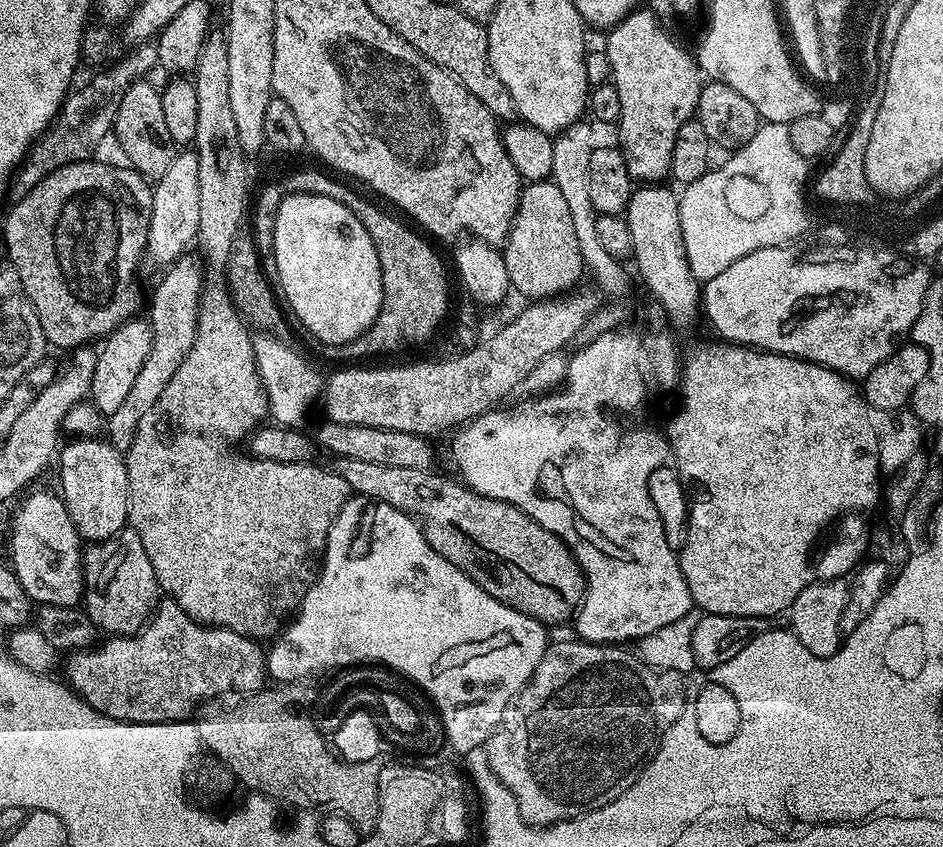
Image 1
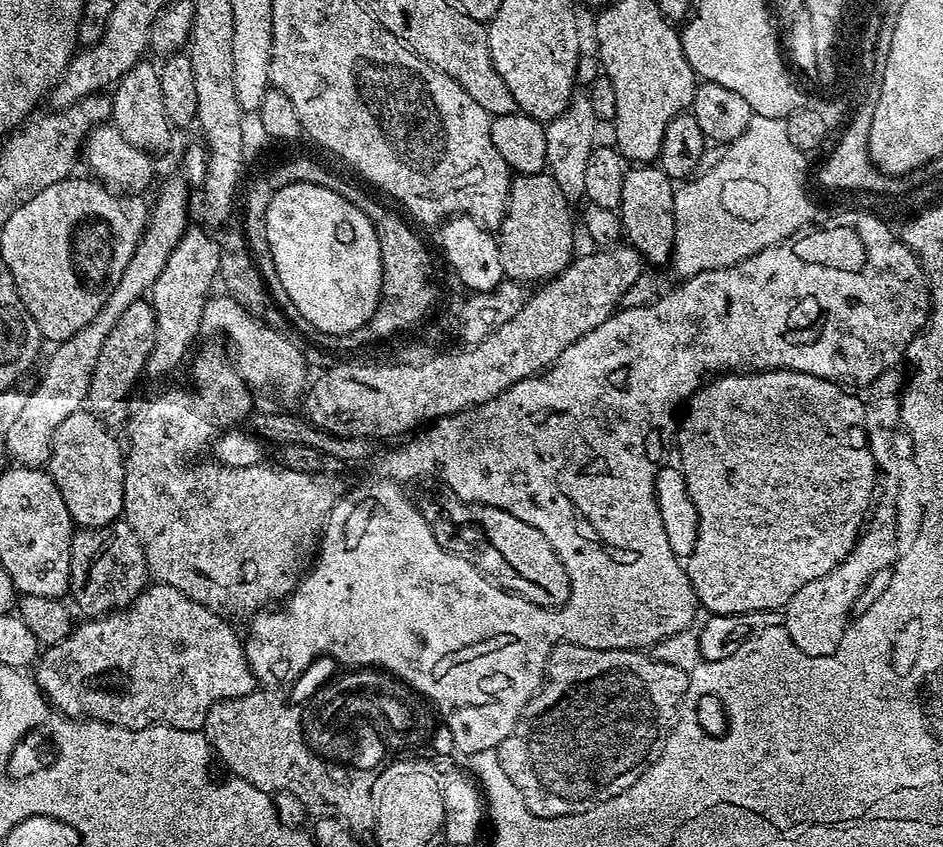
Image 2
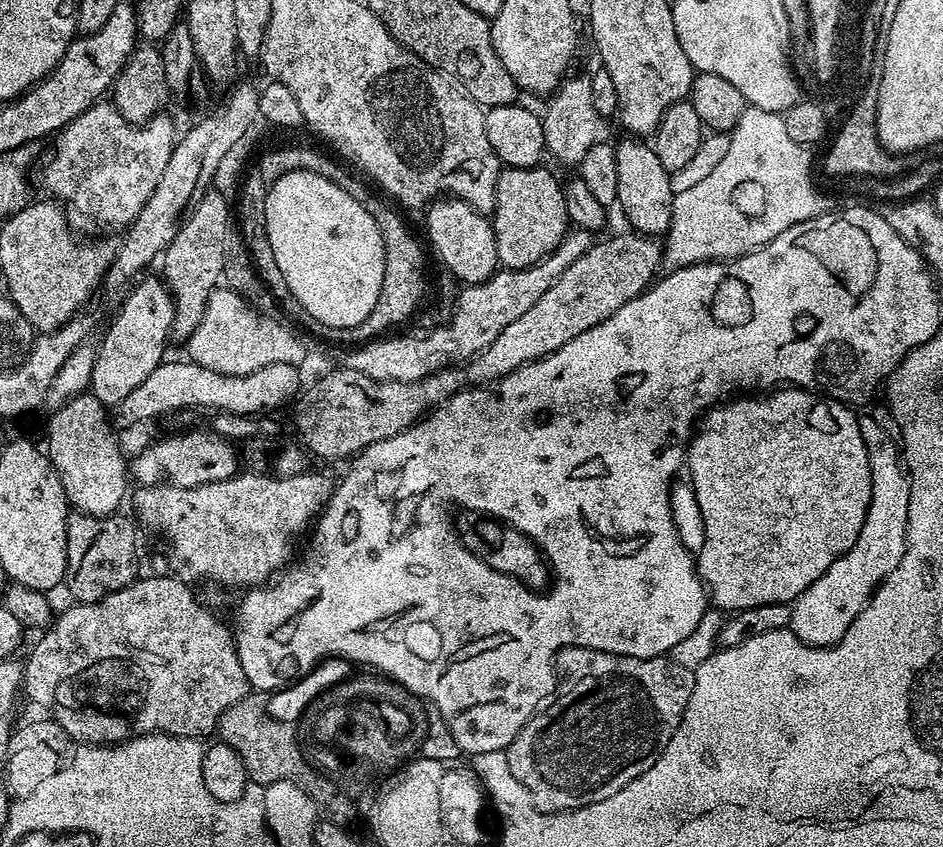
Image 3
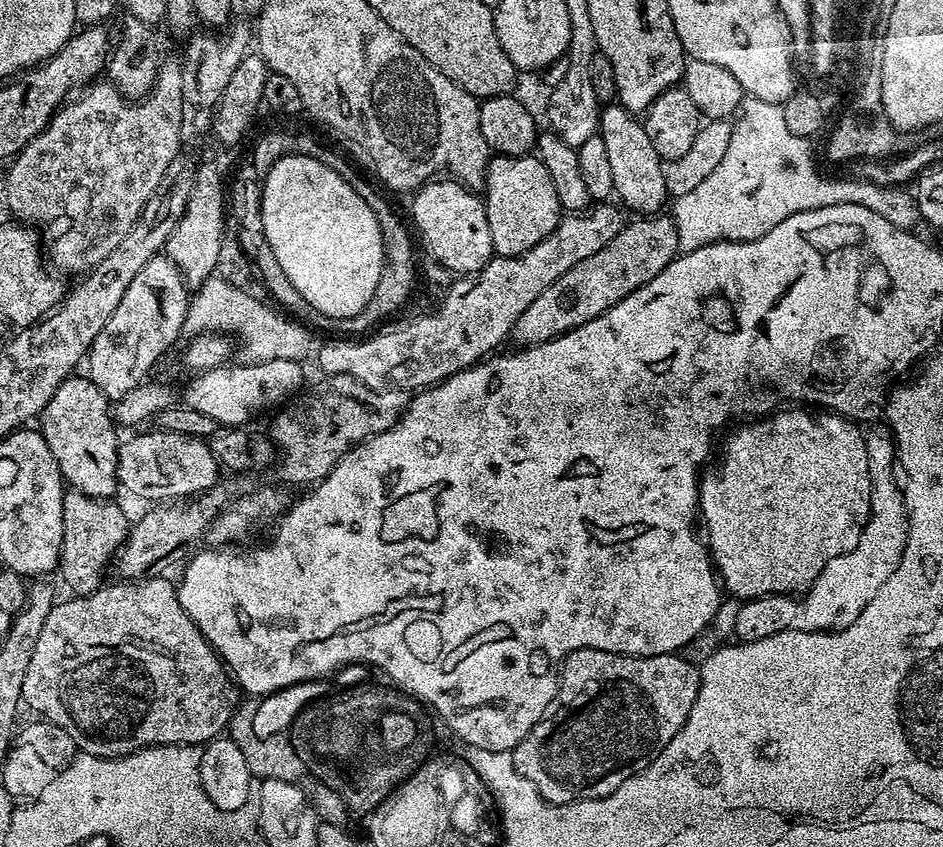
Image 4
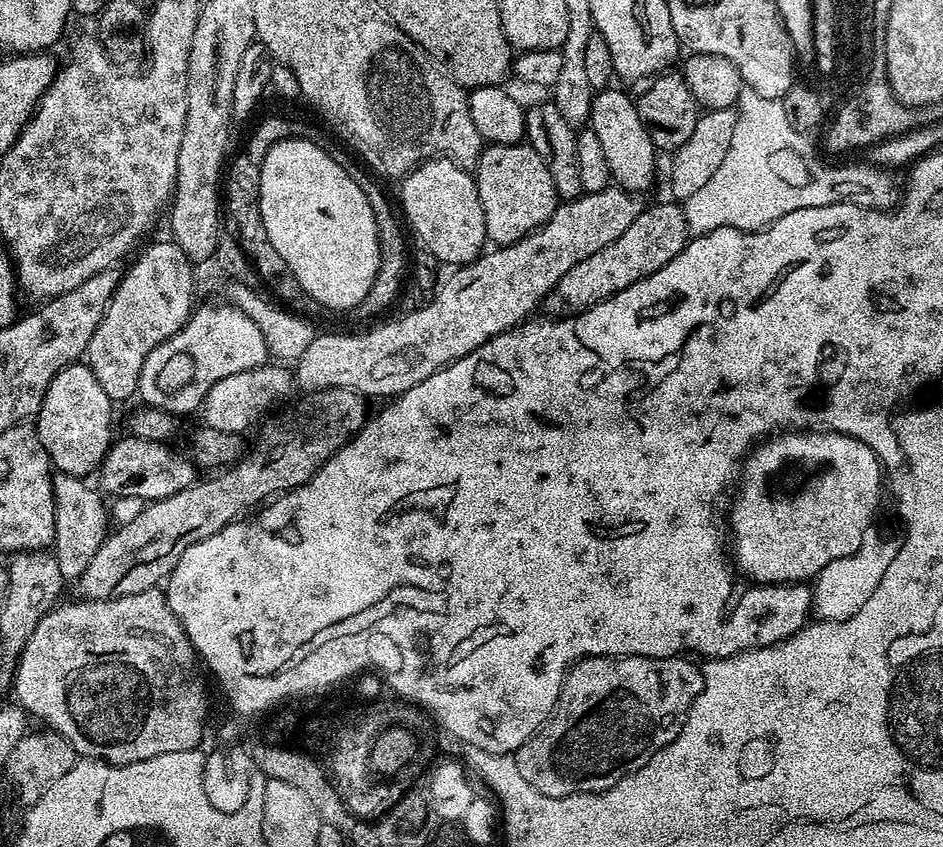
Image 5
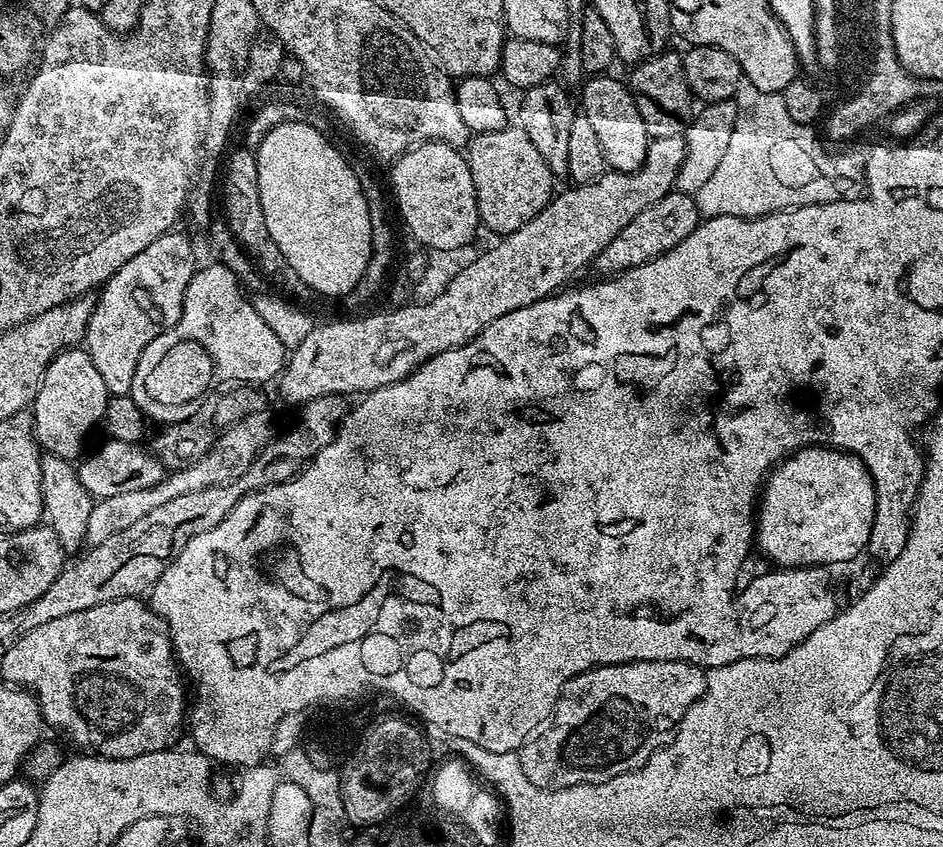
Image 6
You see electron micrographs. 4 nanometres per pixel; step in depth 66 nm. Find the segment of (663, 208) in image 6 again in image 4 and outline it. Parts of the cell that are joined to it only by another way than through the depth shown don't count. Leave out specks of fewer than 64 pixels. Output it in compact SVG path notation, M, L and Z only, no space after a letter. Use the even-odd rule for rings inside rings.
M648 214L633 220L636 220L633 224L632 221L625 223L624 229L614 234L614 238L610 238L610 242L606 242L606 246L602 246L598 254L590 254L590 258L582 258L578 266L566 270L566 274L562 274L558 282L546 286L546 290L542 290L542 294L538 294L534 302L530 302L530 307L522 314L522 318L518 318L514 329L515 339L520 339L521 345L541 344L598 318L606 310L610 310L610 306L622 302L626 294L634 294L634 290L646 286L650 278L654 278L654 274L662 274L662 270L666 270L666 266L676 259L681 247L678 242L676 221L671 215Z

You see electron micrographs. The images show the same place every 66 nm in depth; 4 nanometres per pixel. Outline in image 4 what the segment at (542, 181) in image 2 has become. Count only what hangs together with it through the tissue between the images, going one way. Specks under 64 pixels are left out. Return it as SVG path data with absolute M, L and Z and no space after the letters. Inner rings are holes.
M535 154L527 156L493 155L488 161L488 174L484 179L482 199L486 222L490 222L490 242L498 256L526 254L538 242L560 225L562 209L550 170Z

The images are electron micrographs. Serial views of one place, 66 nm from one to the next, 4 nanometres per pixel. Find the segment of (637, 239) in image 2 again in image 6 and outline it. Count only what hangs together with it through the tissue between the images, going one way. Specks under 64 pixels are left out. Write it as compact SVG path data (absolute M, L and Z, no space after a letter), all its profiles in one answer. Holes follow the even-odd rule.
M601 74L585 79L580 90L579 107L590 122L590 127L596 131L608 168L614 172L638 171L646 162L650 137L646 122L642 122L642 114L638 114L638 106L634 106L627 83L623 79L615 80L612 74Z

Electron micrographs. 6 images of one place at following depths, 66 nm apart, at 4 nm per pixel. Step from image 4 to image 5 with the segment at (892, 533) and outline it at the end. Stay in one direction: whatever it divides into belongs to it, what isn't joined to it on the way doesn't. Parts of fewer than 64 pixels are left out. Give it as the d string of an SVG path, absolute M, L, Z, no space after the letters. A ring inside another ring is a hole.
M869 530L862 538L862 546L854 550L846 558L834 558L830 566L823 568L811 585L812 612L816 620L826 622L846 622L853 614L862 610L862 605L870 599L870 594L878 590L878 582L882 582L882 574L886 574L890 562L900 549L900 540L892 536L879 536L876 530Z

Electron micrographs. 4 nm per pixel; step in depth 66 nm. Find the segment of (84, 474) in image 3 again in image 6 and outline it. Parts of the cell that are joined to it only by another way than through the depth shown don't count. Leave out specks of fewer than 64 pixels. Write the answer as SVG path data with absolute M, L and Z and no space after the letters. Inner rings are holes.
M77 346L59 352L50 366L46 366L38 394L30 409L32 430L36 433L36 441L41 449L47 455L75 461L85 451L84 443L92 427L95 424L97 427L103 421L108 398L106 382L102 382L88 351Z

